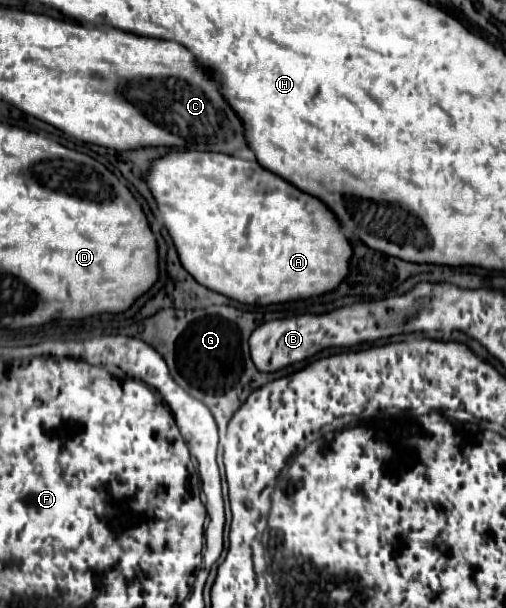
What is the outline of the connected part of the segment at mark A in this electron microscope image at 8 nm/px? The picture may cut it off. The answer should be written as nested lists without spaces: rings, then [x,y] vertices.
[[[171,150],[169,154],[155,158],[149,164],[149,172],[147,172],[147,188],[151,190],[159,212],[163,214],[163,226],[167,228],[177,256],[181,260],[181,266],[205,288],[225,294],[231,300],[237,300],[241,304],[257,304],[257,306],[267,306],[267,304],[277,304],[277,302],[289,302],[289,300],[299,300],[299,298],[309,298],[309,296],[319,296],[327,290],[333,290],[349,272],[349,258],[351,258],[351,244],[349,240],[343,236],[335,216],[325,208],[323,202],[319,202],[317,198],[297,190],[293,184],[285,182],[281,176],[265,170],[263,166],[259,166],[257,162],[249,162],[249,160],[241,160],[235,156],[227,156],[227,154],[219,154],[219,152],[205,152],[205,150]]]

